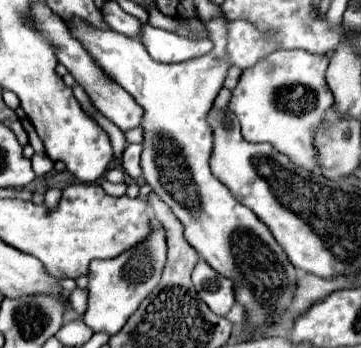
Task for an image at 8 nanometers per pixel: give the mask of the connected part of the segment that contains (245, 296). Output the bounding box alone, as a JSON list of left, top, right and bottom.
[71,18,297,330]

